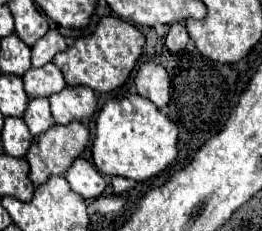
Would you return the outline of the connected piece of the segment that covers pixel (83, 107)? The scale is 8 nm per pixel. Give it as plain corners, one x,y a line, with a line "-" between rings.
68,86
60,94
50,96
54,124
82,122
94,116
96,112
96,94
88,86

